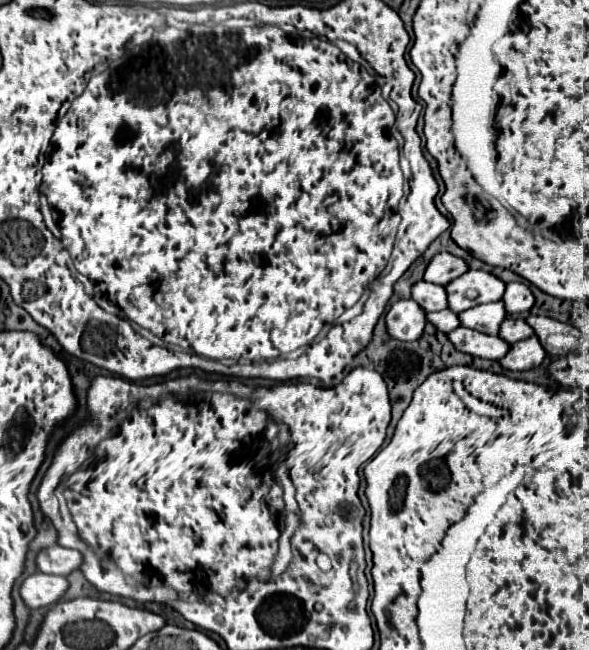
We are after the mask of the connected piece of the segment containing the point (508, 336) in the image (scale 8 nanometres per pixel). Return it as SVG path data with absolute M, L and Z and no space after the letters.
M506 318L500 326L500 338L504 338L508 344L514 344L518 340L534 336L534 330L522 320L522 318Z

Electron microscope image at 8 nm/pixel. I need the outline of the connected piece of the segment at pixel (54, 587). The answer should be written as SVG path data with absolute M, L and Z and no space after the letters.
M32 574L22 580L20 584L20 596L28 608L42 608L50 606L60 600L60 596L66 592L68 582L62 576L50 576L50 574Z

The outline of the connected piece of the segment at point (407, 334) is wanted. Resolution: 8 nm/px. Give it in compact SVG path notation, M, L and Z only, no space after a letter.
M398 300L386 312L384 322L392 338L402 340L402 342L412 342L418 336L422 336L422 330L426 326L426 314L420 310L416 302Z

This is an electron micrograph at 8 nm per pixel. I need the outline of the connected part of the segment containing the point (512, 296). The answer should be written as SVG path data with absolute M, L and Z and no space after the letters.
M514 282L514 284L506 284L502 302L504 302L508 314L518 314L518 312L526 312L532 308L534 296L528 290L528 286Z

